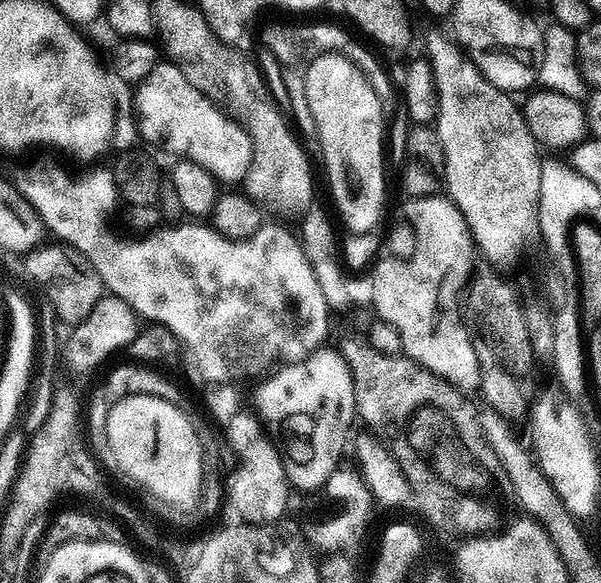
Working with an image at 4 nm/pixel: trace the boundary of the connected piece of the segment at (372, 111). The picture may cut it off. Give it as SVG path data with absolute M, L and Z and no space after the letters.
M326 52L324 56L317 56L308 66L305 94L309 120L315 123L315 132L319 135L319 148L323 151L323 164L327 167L327 184L331 187L335 208L347 227L346 231L361 235L378 229L379 219L383 216L383 203L387 200L387 180L383 177L385 117L373 86L369 86L365 74L361 74L361 70L352 60L335 52Z

